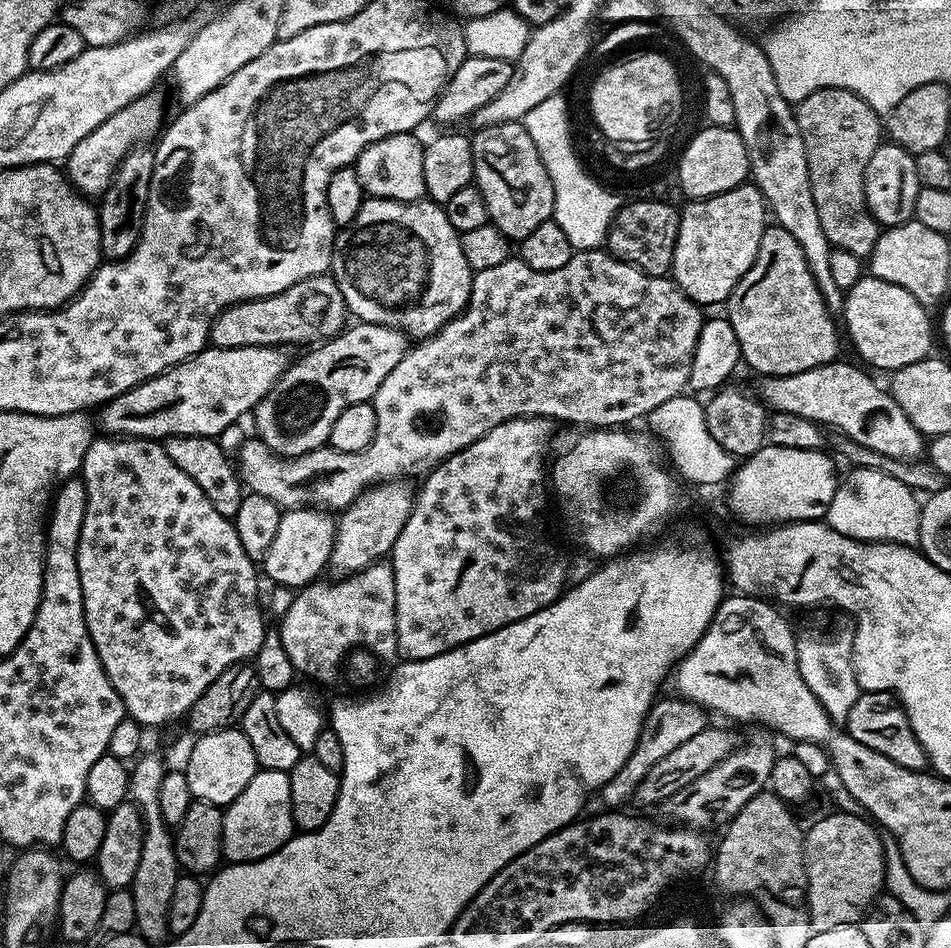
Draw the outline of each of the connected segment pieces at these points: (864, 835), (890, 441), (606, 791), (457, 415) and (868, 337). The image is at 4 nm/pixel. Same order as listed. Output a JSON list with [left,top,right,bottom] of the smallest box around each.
[[804,812,884,932],[754,358,926,461],[598,698,710,810],[238,250,704,510],[842,274,932,374]]

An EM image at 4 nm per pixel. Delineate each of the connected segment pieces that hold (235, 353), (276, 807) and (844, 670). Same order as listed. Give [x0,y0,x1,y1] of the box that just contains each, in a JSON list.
[[98,346,290,441],[222,768,294,864],[796,618,861,726]]

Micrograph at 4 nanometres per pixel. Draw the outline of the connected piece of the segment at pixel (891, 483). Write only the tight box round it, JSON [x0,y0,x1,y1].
[826,468,922,545]

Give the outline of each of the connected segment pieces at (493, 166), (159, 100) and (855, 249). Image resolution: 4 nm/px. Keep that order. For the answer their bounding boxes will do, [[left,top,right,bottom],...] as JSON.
[[471,122,554,241],[66,91,165,198],[794,88,882,258]]

